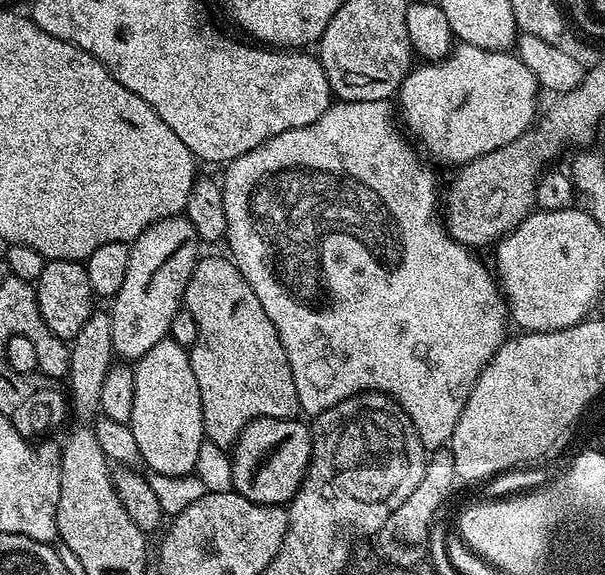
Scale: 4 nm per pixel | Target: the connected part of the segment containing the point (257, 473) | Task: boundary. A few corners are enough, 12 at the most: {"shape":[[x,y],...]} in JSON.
{"shape":[[256,417],[232,450],[233,490],[293,501],[314,455],[310,425]]}

